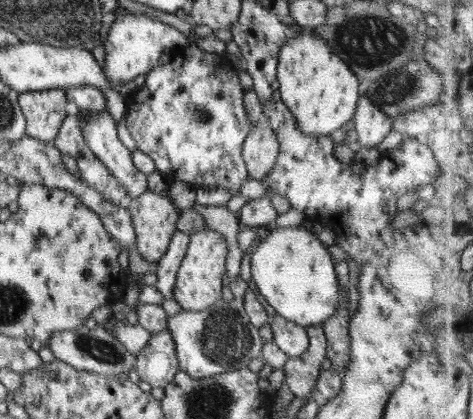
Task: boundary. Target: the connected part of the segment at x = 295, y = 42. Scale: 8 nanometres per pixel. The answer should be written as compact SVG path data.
M301 28L291 38L286 40L278 54L277 78L282 101L289 107L296 118L298 130L304 135L327 136L353 118L357 101L363 86L356 74L339 58L332 54L325 39L316 35L313 28Z

